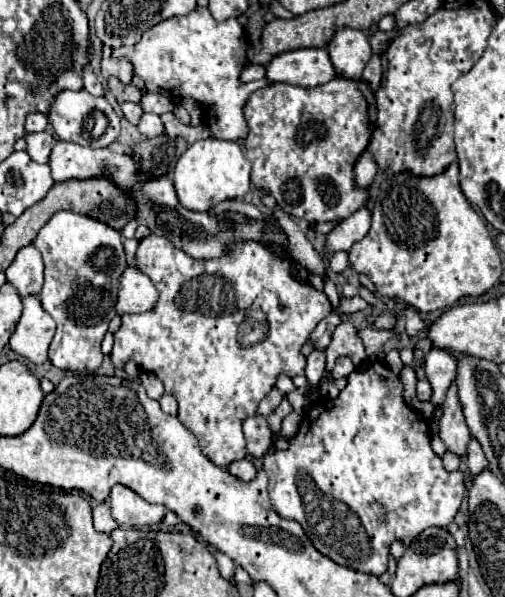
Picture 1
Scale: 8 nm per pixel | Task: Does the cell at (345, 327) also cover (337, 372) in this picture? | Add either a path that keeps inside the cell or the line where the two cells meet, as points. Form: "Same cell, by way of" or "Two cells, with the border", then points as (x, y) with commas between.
Two cells, with the border (330, 372), (340, 356), (347, 356), (352, 360), (355, 369)

